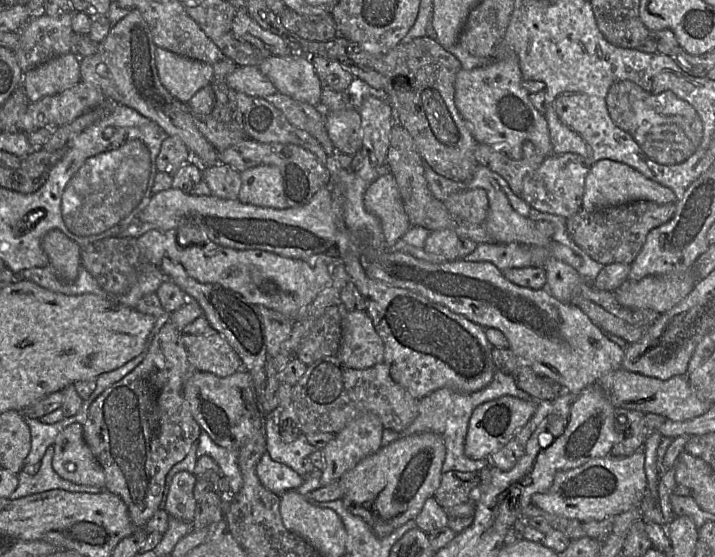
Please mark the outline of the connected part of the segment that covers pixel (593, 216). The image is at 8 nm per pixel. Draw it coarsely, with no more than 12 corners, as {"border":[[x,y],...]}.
{"border":[[638,200],[566,218],[604,266],[631,265],[676,203]]}

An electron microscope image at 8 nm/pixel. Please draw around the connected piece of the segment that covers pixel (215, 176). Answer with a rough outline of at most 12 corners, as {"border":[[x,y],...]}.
{"border":[[225,164],[202,167],[211,195],[238,199],[240,174]]}

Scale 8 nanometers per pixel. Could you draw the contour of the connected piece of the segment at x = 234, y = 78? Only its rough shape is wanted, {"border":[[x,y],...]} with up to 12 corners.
{"border":[[238,66],[227,77],[236,92],[265,98],[278,92],[256,66]]}

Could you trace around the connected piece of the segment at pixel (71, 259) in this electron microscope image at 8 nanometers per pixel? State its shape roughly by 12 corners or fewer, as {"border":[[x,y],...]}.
{"border":[[58,229],[41,246],[56,276],[73,283],[81,247]]}

